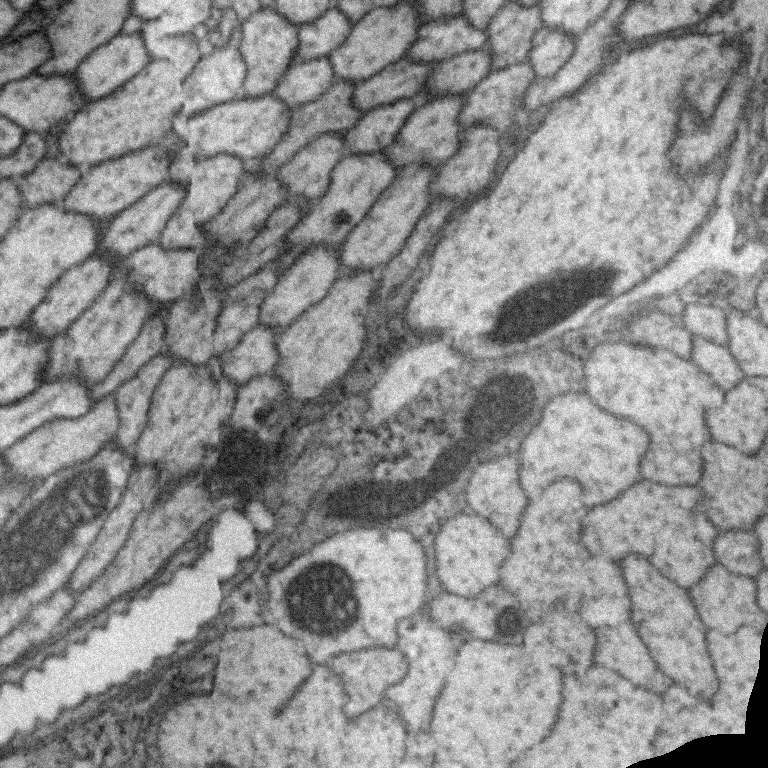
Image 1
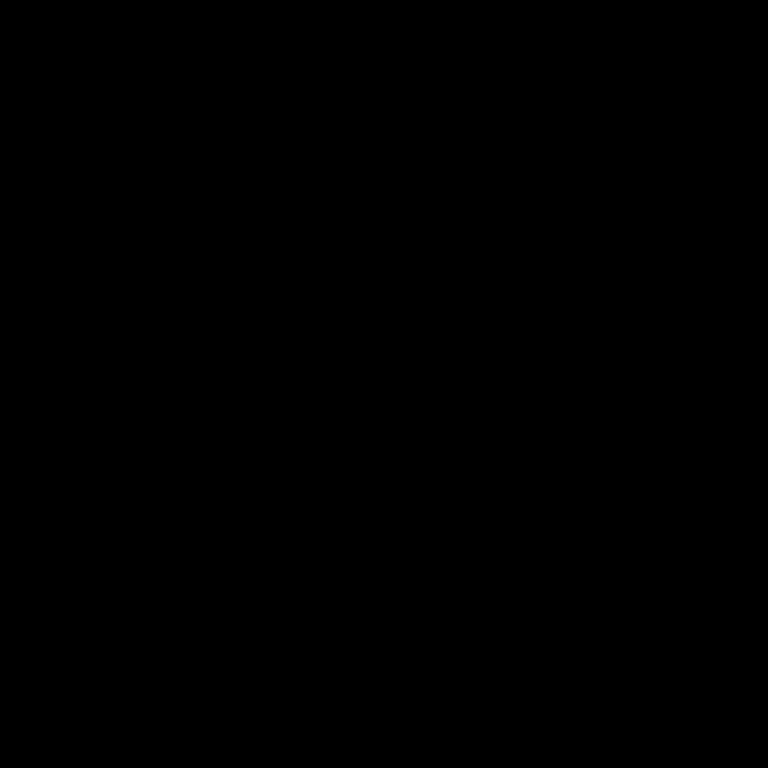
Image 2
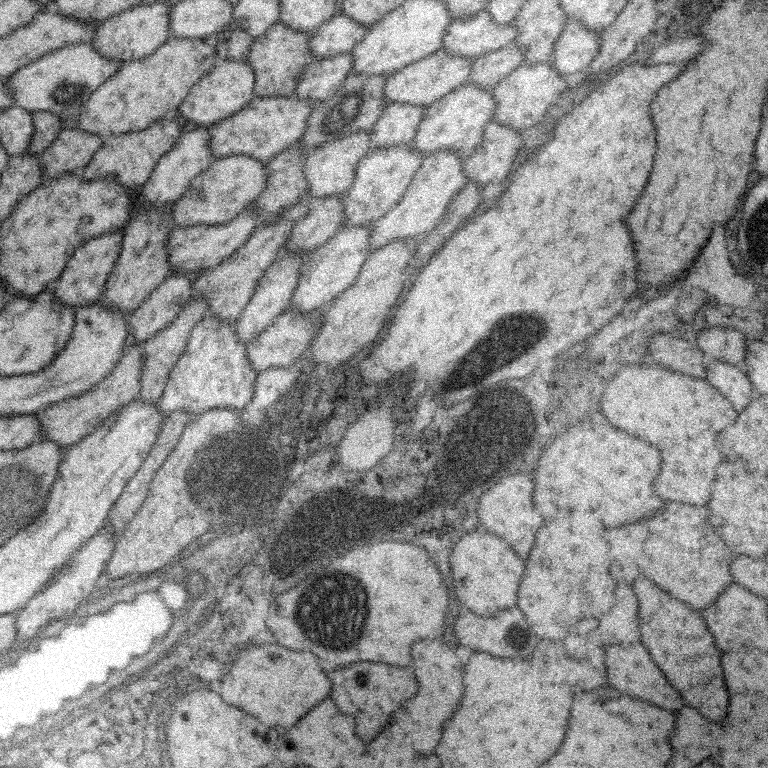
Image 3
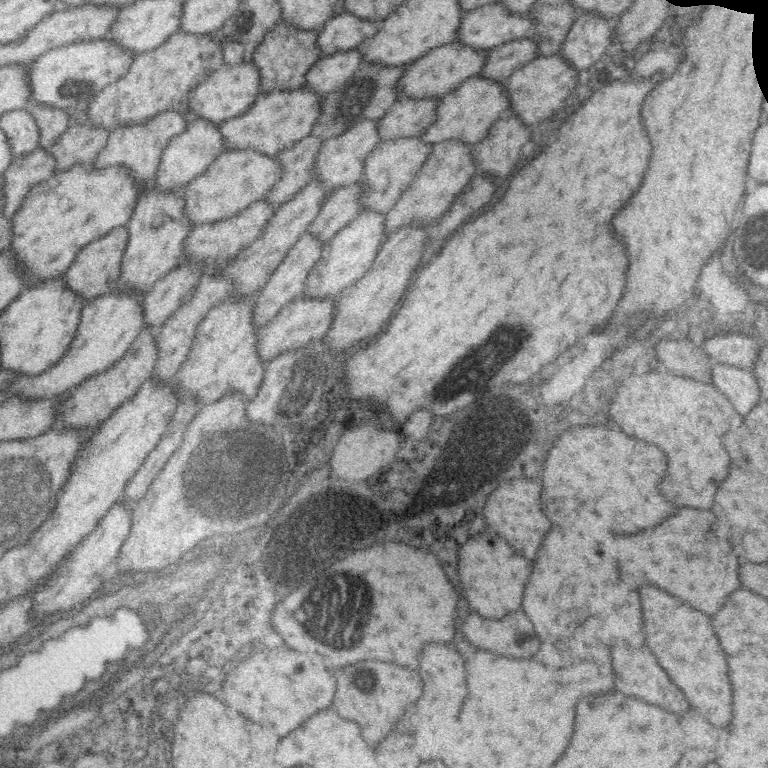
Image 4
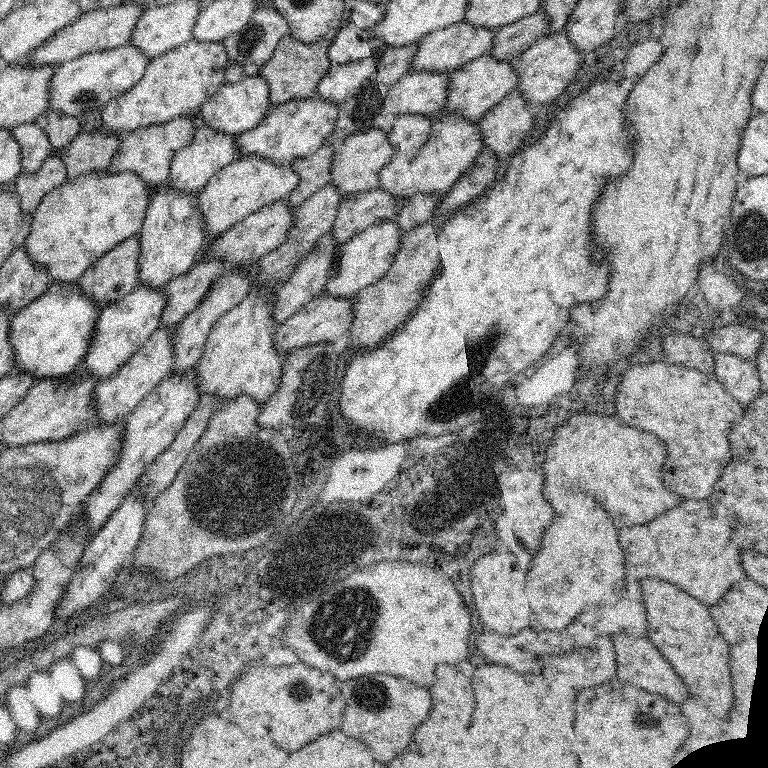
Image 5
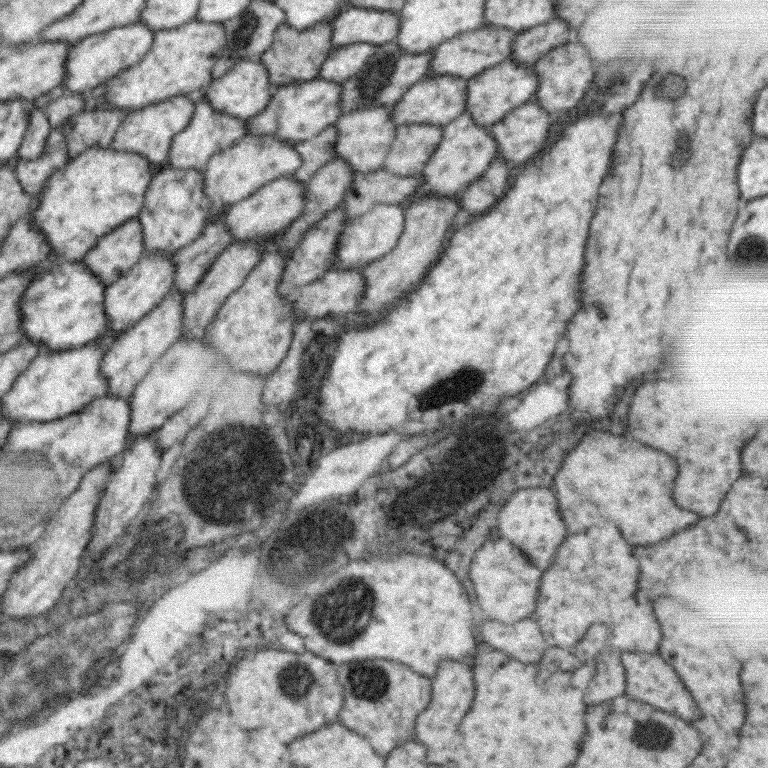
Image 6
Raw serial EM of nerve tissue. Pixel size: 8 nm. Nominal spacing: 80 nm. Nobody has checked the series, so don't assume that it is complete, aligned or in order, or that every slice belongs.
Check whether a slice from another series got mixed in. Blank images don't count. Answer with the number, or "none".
none

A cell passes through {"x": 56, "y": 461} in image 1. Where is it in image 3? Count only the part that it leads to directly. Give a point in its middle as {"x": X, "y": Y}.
{"x": 66, "y": 423}

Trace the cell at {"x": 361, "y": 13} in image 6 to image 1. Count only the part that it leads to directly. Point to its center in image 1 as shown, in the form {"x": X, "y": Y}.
{"x": 320, "y": 38}

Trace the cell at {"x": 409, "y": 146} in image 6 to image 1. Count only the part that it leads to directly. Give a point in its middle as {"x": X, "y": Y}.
{"x": 357, "y": 181}

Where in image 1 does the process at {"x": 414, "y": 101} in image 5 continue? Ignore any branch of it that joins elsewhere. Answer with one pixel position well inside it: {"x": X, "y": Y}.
{"x": 376, "y": 129}

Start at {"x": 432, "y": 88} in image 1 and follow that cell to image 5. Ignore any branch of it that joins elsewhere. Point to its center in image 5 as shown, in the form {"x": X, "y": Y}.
{"x": 510, "y": 41}

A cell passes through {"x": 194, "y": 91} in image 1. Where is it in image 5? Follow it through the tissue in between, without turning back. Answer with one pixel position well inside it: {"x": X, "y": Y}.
{"x": 236, "y": 108}

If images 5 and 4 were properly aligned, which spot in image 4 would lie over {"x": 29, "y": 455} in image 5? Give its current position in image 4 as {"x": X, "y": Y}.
{"x": 24, "y": 441}

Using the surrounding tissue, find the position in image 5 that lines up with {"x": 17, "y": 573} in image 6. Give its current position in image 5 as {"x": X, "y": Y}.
{"x": 22, "y": 587}

